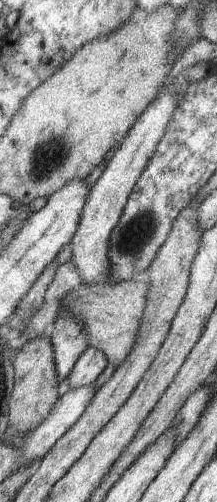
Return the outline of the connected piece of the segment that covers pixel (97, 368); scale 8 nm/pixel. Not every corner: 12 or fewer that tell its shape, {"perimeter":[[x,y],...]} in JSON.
{"perimeter":[[88,346],[68,376],[70,390],[93,385],[106,355]]}

